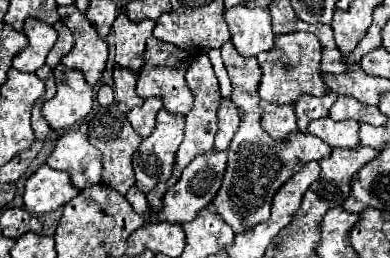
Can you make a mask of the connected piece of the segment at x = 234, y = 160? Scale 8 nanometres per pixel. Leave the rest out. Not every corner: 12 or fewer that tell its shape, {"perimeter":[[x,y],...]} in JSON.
{"perimeter":[[221,46],[241,124],[211,208],[235,230],[269,220],[281,184],[333,150],[261,128],[261,74]]}

